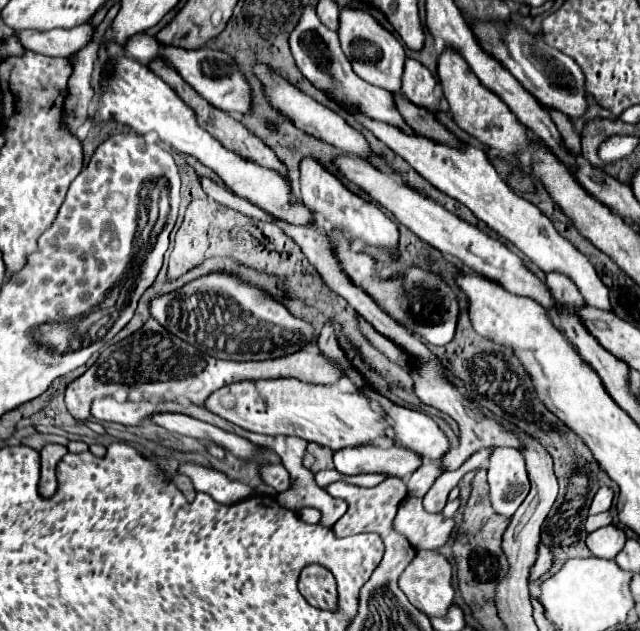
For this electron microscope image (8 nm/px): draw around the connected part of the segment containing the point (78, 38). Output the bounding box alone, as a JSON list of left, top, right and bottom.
[16,24,94,58]

